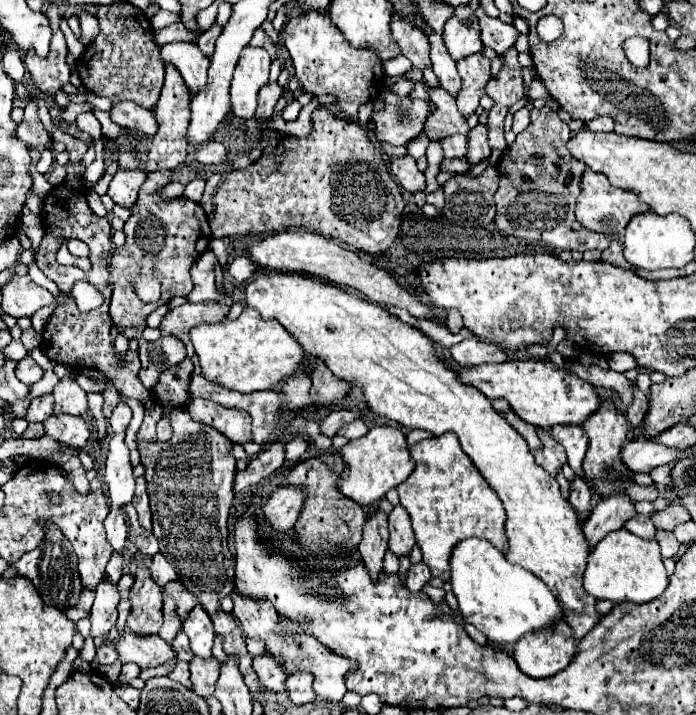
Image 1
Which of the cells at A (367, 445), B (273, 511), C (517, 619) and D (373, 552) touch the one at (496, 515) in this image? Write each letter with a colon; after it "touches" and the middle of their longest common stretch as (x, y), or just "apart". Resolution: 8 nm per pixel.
A: touches (413, 468)
B: apart
C: touches (470, 537)
D: apart

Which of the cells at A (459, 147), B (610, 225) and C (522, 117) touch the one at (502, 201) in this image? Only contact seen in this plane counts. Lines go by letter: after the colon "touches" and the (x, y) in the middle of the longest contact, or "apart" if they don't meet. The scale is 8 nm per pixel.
A: apart
B: touches (576, 205)
C: touches (528, 125)

